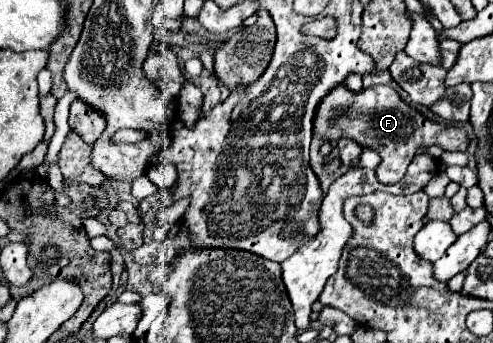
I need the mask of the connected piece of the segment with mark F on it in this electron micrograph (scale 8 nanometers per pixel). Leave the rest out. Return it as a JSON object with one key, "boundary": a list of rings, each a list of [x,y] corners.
{"boundary":[[[346,85],[334,87],[334,91],[330,91],[330,95],[326,95],[326,99],[322,99],[322,103],[316,107],[314,135],[320,141],[338,141],[344,137],[356,141],[360,147],[374,149],[382,157],[376,175],[384,185],[398,183],[404,177],[406,167],[414,159],[418,147],[438,145],[444,151],[468,149],[468,135],[464,129],[440,125],[422,117],[416,109],[406,105],[400,95],[388,85],[366,87],[358,93],[350,91]]]}

